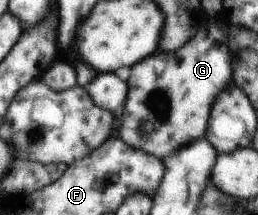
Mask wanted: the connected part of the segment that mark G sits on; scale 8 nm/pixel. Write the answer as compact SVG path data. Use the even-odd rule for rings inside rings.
M199 27L193 39L179 51L153 55L130 69L119 138L133 149L163 160L177 149L204 137L203 129L207 129L211 103L217 93L231 83L231 57L227 57L225 31L221 27Z

